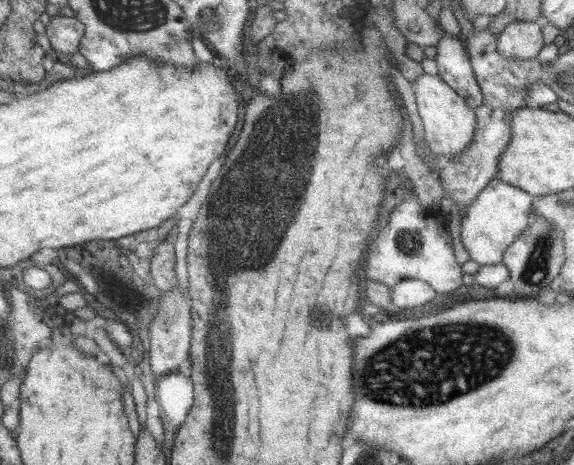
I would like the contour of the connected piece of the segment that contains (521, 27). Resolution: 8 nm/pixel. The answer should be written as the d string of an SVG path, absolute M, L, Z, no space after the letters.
M514 20L507 23L497 35L498 53L508 59L520 57L530 59L545 44L539 21Z

